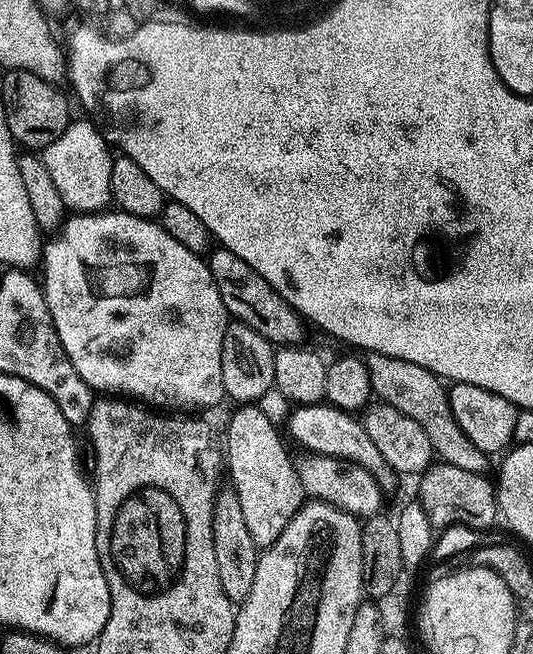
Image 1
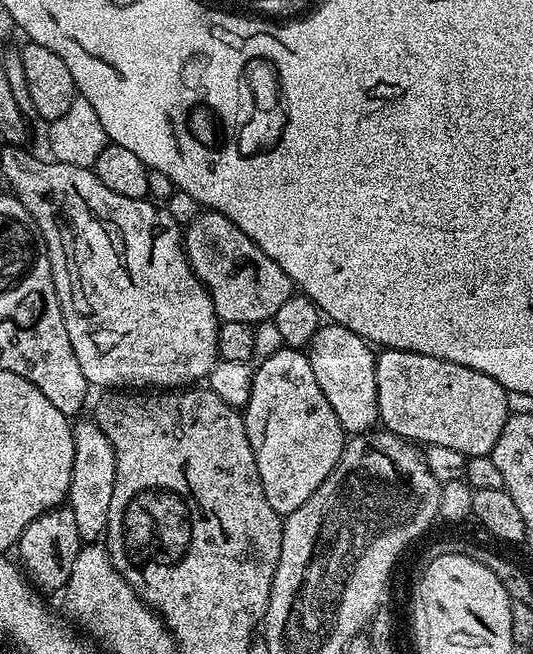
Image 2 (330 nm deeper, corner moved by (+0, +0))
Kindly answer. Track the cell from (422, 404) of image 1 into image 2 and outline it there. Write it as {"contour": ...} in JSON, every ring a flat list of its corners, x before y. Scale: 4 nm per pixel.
{"contour":[[202,210,182,232,184,252,192,273,204,284,214,302,216,318,221,322,246,322,257,326,275,321,278,309,294,294,289,276,270,258,262,254,230,218,211,210]]}

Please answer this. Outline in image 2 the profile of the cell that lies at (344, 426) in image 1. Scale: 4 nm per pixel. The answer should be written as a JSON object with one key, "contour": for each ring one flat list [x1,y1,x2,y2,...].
{"contour":[[280,348,265,360,255,365,252,374,252,389,248,399,248,407,243,409,246,434,250,438,250,446,254,450,254,462,258,462,258,474,262,478,262,490,266,502,281,518,289,516,334,470,344,453,346,433,338,422,338,414,334,414,330,402,326,402,326,394,322,394,318,381,314,379,314,370,310,370,307,351,298,348]]}

